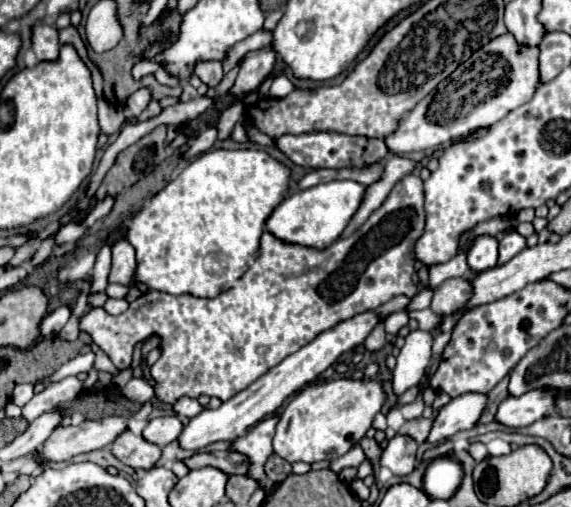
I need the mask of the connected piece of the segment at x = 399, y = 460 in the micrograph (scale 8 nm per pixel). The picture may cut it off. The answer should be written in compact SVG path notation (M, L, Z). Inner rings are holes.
M395 436L383 450L379 464L389 468L397 476L407 476L415 468L415 454L417 454L417 444L413 438Z

